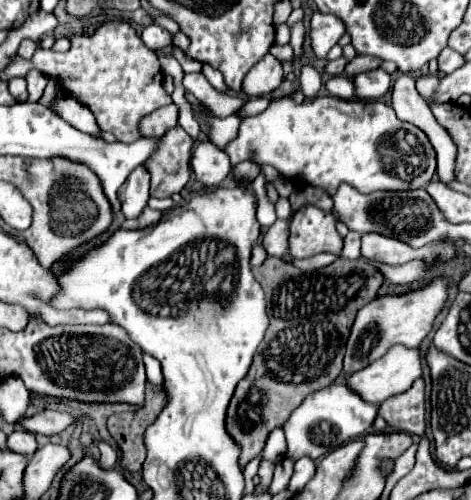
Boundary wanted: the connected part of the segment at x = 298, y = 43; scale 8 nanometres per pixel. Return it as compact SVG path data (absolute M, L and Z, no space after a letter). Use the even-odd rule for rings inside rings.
M303 21L298 22L298 25L294 25L292 31L290 31L290 45L292 45L296 57L302 57L302 53L304 53L304 49L302 49L302 45L304 45L304 33L306 33L306 29Z

